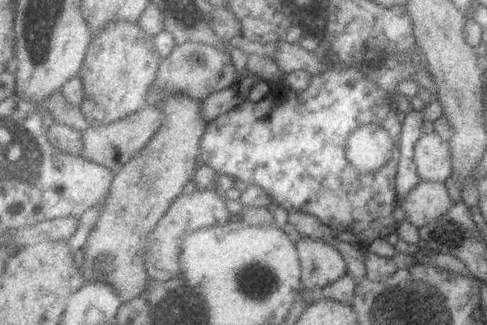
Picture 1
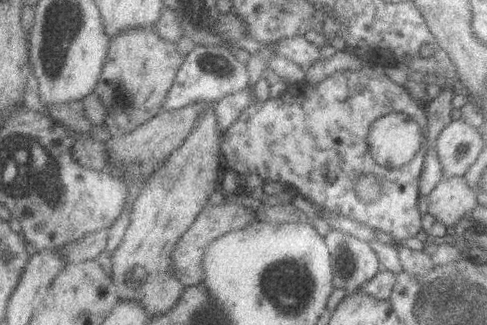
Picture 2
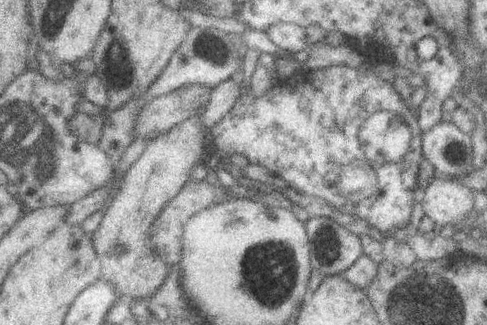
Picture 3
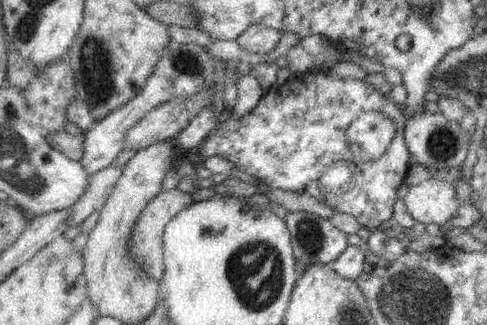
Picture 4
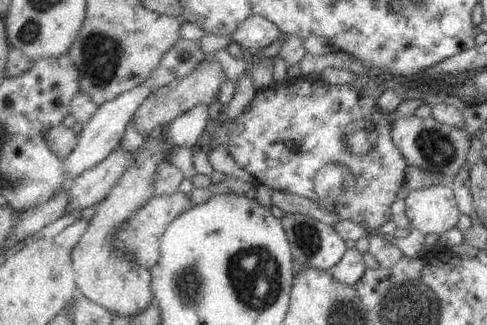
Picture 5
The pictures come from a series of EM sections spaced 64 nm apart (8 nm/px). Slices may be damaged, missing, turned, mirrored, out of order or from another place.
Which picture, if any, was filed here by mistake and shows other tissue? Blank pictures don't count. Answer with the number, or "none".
none

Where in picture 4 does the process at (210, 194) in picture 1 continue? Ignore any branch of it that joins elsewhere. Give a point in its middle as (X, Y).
(147, 244)

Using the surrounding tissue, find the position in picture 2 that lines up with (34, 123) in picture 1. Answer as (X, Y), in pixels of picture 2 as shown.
(53, 138)

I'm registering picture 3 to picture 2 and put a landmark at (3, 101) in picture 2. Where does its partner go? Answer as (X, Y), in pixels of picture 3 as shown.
(2, 61)

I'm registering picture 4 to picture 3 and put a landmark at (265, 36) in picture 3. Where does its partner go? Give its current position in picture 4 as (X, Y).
(243, 45)

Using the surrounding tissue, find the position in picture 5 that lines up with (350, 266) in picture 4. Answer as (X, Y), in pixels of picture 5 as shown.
(346, 274)

